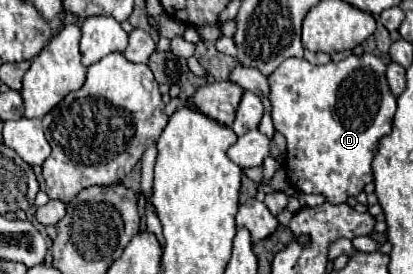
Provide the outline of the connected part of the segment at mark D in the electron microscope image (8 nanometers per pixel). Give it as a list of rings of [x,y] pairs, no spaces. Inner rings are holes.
[[[362,54],[362,56],[348,56],[340,62],[328,62],[324,66],[314,66],[310,64],[308,60],[304,58],[286,58],[286,62],[282,62],[276,72],[272,72],[268,76],[268,84],[270,84],[270,102],[272,102],[272,120],[274,120],[274,128],[284,134],[286,138],[286,176],[290,180],[290,184],[294,188],[298,188],[302,194],[324,194],[328,202],[332,204],[340,204],[340,202],[346,202],[348,196],[358,196],[364,186],[368,182],[372,182],[372,156],[374,156],[374,150],[376,150],[376,144],[382,136],[386,136],[390,130],[392,130],[392,118],[394,118],[394,112],[396,112],[396,98],[394,94],[390,92],[388,88],[388,82],[386,82],[386,64],[382,58],[374,56],[374,54]]]

